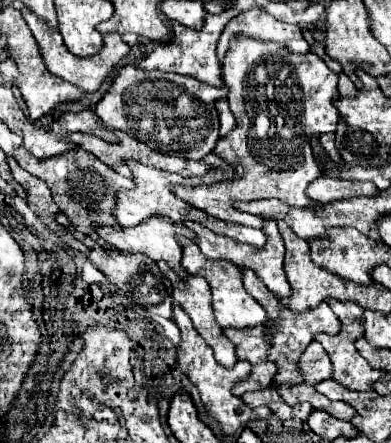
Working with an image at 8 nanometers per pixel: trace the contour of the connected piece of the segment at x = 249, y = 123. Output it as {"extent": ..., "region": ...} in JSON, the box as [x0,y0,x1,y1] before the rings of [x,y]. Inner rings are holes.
{"extent":[173,37,339,229],"region":[[[247,37],[233,41],[223,61],[223,83],[229,87],[227,101],[237,119],[237,127],[229,137],[219,139],[213,151],[237,169],[239,179],[193,189],[173,187],[177,197],[211,217],[257,229],[261,229],[265,221],[235,209],[235,203],[275,197],[285,205],[315,207],[315,201],[307,197],[305,189],[323,173],[313,159],[309,137],[337,127],[339,113],[333,105],[339,95],[337,79],[339,77],[325,65],[325,61],[311,51],[305,55],[293,55],[285,47],[273,43]]]}

